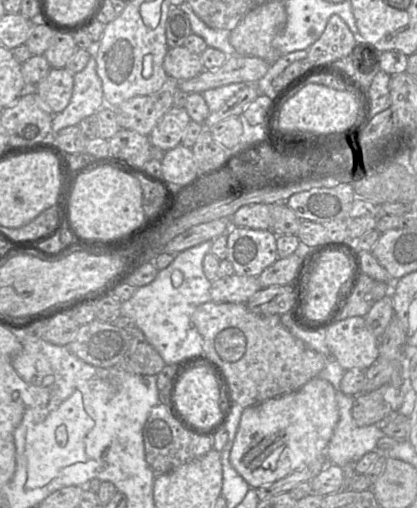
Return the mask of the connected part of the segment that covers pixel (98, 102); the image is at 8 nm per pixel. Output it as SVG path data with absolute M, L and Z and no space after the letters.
M87 51L91 51L89 62L81 72L74 74L72 97L62 112L54 114L50 137L64 128L77 126L80 121L96 114L105 105L102 82L96 72L95 51Z

